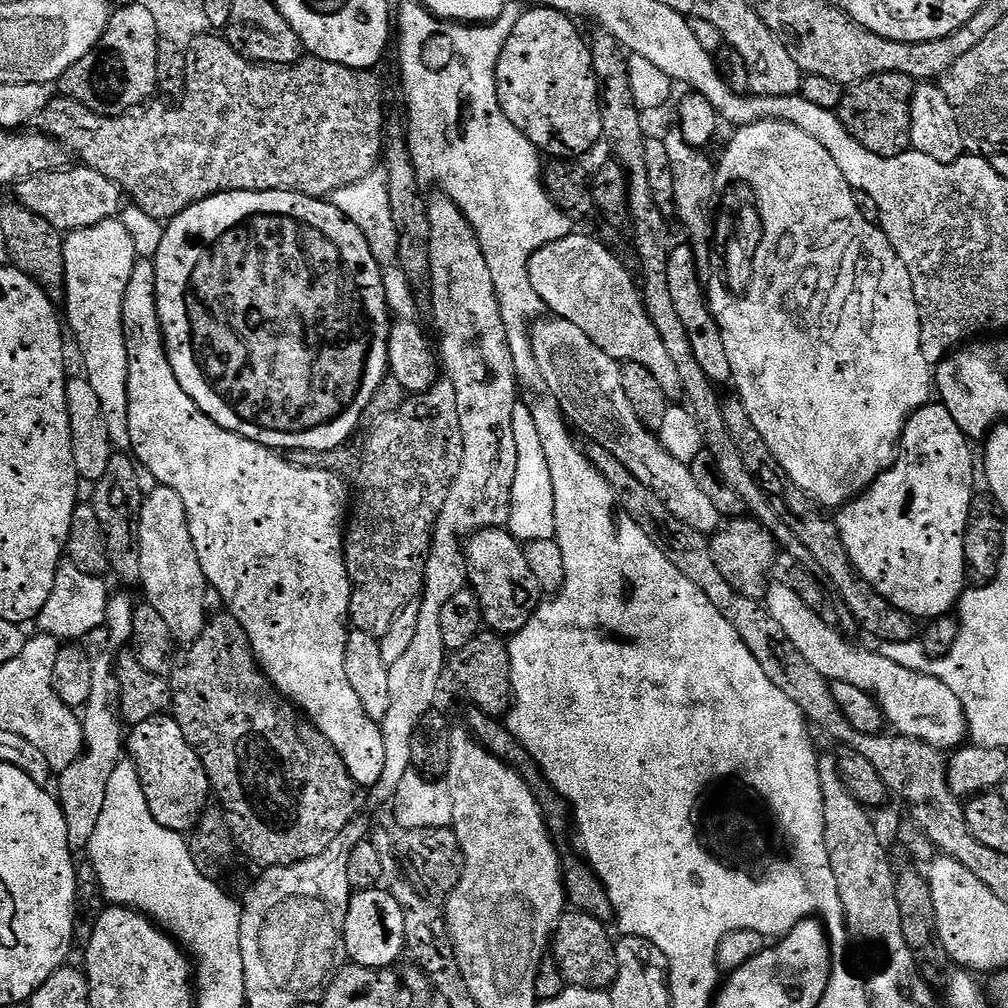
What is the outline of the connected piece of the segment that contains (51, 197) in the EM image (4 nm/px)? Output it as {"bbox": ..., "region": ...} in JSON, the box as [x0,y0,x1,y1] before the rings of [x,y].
{"bbox":[18,166,126,233],"region":[[[65,166],[54,172],[34,174],[21,180],[18,185],[18,202],[28,210],[34,210],[50,226],[62,233],[77,232],[90,226],[98,226],[98,222],[117,219],[121,215],[120,207],[126,204],[126,193],[120,185],[106,174],[87,166],[71,168]]]}

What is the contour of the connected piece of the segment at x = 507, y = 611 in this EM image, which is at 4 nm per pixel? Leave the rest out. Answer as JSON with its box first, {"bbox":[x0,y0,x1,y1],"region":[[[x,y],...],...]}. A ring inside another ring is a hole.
{"bbox":[468,526,546,634],"region":[[[504,526],[483,528],[471,537],[471,544],[468,554],[472,568],[476,571],[476,584],[480,587],[478,599],[483,607],[485,625],[496,634],[522,631],[542,606],[546,590],[539,574],[528,561],[525,545]]]}

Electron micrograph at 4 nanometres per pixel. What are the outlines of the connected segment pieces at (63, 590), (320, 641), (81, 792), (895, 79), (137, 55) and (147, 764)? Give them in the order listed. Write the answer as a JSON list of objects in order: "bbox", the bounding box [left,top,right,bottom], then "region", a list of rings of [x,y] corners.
[{"bbox":[34,558,110,642],"region":[[[68,558],[56,572],[54,590],[46,606],[36,616],[34,624],[41,633],[55,636],[61,642],[80,642],[83,636],[105,627],[110,591],[99,576],[84,573],[79,566]]]},{"bbox":[124,259,386,789],"region":[[[137,259],[134,266],[134,274],[130,280],[130,286],[124,299],[124,321],[127,331],[130,333],[130,373],[128,375],[128,386],[131,389],[128,402],[128,423],[131,431],[140,432],[140,452],[144,455],[146,463],[152,467],[152,472],[157,476],[159,483],[166,488],[172,488],[186,502],[186,514],[188,515],[188,525],[190,534],[194,538],[194,546],[198,550],[198,558],[205,571],[209,585],[218,595],[224,599],[224,604],[231,615],[242,622],[246,634],[250,638],[252,648],[256,652],[256,659],[259,660],[272,685],[276,687],[282,695],[287,696],[301,713],[311,723],[316,725],[316,729],[331,742],[338,750],[340,757],[344,759],[344,765],[352,775],[352,781],[361,789],[375,789],[376,783],[382,778],[382,772],[386,770],[386,742],[384,741],[384,729],[377,721],[370,718],[366,712],[366,706],[362,704],[362,698],[358,696],[358,690],[350,684],[350,678],[346,674],[346,646],[348,645],[348,634],[350,631],[350,617],[348,611],[352,605],[352,580],[348,577],[348,558],[346,555],[346,512],[344,516],[344,484],[339,475],[335,472],[318,470],[317,468],[299,468],[292,463],[291,459],[284,460],[279,451],[271,448],[263,448],[258,442],[248,440],[236,432],[226,430],[218,426],[207,414],[201,410],[182,390],[182,382],[174,374],[174,366],[170,366],[168,357],[168,347],[164,345],[164,327],[160,324],[160,310],[158,308],[158,298],[156,297],[156,265],[151,259]]]},{"bbox":[58,654,122,842],"region":[[[108,654],[100,658],[98,656],[93,661],[93,689],[82,712],[84,732],[91,743],[87,745],[84,754],[68,769],[61,771],[58,776],[60,778],[58,799],[64,805],[64,813],[68,819],[68,831],[80,842],[87,842],[91,838],[96,823],[106,806],[106,792],[110,776],[114,774],[116,765],[122,759],[118,745],[107,744],[106,741],[100,740],[103,736],[118,735],[120,724],[122,725],[121,684],[115,666],[115,659],[112,660]]]},{"bbox":[838,74,917,156],"region":[[[878,74],[845,91],[838,115],[871,152],[879,156],[901,156],[912,148],[912,113],[917,85],[906,74]]]},{"bbox":[59,4,161,116],"region":[[[144,4],[117,7],[96,49],[74,62],[74,66],[60,77],[59,91],[104,116],[118,116],[139,109],[147,105],[151,101],[148,99],[161,87],[161,41],[156,12],[152,13]]]},{"bbox":[128,714,214,834],"region":[[[165,714],[146,718],[146,722],[131,725],[128,748],[131,759],[140,772],[144,792],[155,818],[162,826],[181,834],[188,834],[209,811],[208,799],[214,796],[212,780],[200,761],[196,748],[182,732],[175,715]]]}]

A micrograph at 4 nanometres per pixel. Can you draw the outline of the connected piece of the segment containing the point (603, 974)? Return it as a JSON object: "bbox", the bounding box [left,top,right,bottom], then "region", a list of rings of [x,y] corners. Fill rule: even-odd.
{"bbox":[554,910,620,990],"region":[[[572,910],[560,917],[554,937],[554,959],[564,971],[564,979],[569,985],[608,990],[615,984],[620,969],[616,957],[617,941],[612,940],[607,926],[592,914],[588,910]]]}

